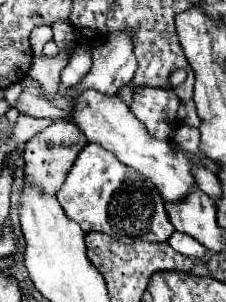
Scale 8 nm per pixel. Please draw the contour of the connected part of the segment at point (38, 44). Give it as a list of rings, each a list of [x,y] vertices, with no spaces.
[[[35,27],[31,31],[31,47],[33,47],[33,53],[35,55],[41,55],[41,49],[47,41],[51,41],[53,33],[51,33],[51,27]]]

